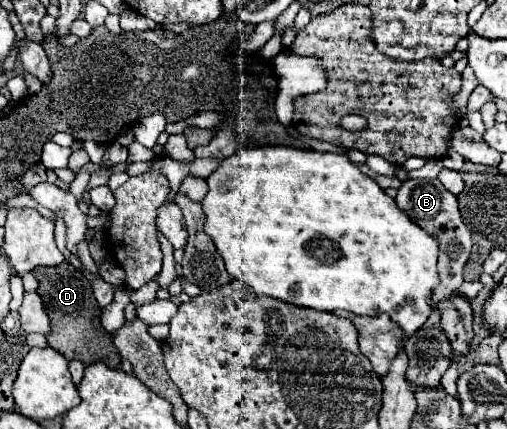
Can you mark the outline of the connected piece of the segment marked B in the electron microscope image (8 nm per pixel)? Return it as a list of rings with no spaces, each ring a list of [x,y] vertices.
[[[412,178],[412,180],[406,180],[400,186],[398,196],[396,196],[396,204],[398,204],[400,210],[404,210],[410,216],[410,220],[414,224],[424,228],[440,244],[440,256],[438,256],[440,282],[432,290],[432,302],[440,304],[440,302],[448,300],[450,294],[456,292],[460,288],[460,284],[464,282],[462,268],[464,268],[464,264],[466,264],[466,260],[470,256],[470,248],[472,248],[472,236],[470,236],[470,230],[466,228],[466,224],[460,218],[458,200],[456,200],[454,194],[450,194],[440,184],[440,180],[422,182],[422,178]]]

